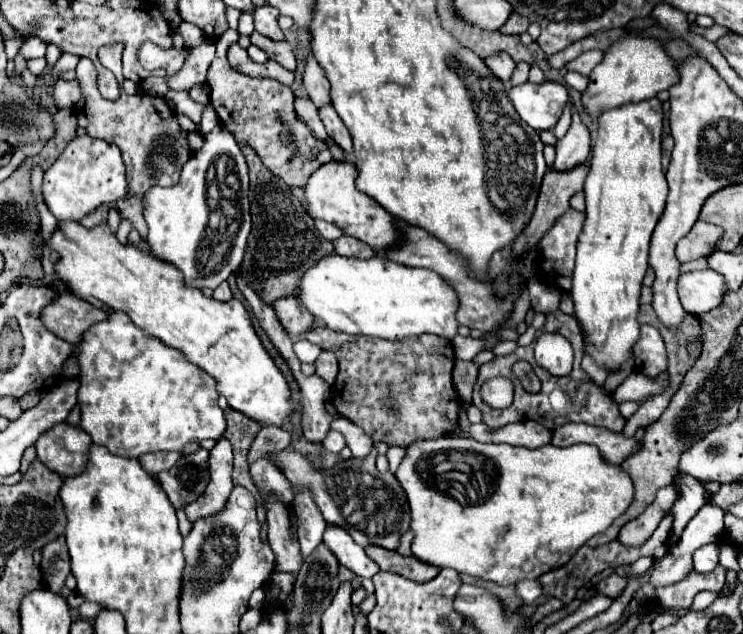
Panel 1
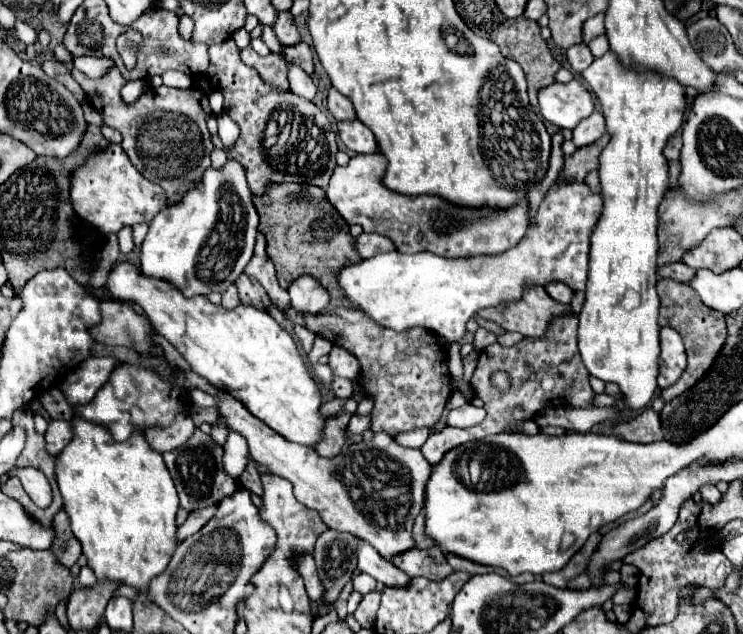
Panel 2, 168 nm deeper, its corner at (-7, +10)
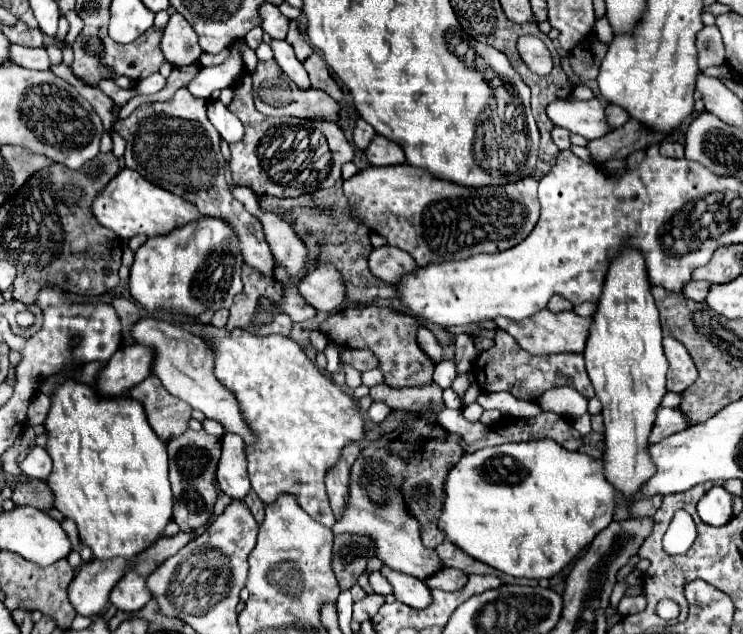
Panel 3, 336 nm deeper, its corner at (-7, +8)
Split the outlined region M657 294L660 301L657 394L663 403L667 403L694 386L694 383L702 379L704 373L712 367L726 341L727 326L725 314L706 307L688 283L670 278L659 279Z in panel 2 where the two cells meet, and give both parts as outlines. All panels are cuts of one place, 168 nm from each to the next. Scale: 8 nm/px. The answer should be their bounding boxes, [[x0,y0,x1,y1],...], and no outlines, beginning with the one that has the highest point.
[[657,278,727,403],[657,327,687,390]]

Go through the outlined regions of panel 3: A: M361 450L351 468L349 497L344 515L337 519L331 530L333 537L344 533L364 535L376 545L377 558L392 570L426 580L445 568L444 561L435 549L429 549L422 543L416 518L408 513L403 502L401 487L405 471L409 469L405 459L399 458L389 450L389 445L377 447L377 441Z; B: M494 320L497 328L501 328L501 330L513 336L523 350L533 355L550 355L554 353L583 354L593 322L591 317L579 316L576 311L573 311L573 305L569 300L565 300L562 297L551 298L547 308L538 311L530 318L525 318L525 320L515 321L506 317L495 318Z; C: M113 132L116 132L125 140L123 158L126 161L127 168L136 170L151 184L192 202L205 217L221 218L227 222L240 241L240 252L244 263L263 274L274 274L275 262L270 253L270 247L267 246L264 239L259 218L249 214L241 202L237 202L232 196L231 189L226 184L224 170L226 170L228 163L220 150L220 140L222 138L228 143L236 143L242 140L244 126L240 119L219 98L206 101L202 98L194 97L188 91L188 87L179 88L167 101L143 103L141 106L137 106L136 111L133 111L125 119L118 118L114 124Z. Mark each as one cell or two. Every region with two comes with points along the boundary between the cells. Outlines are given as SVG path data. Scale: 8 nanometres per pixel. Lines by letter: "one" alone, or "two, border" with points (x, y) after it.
A: one
B: two, border (546, 308), (552, 312), (572, 309)
C: two, border (207, 101), (206, 115), (221, 137)

